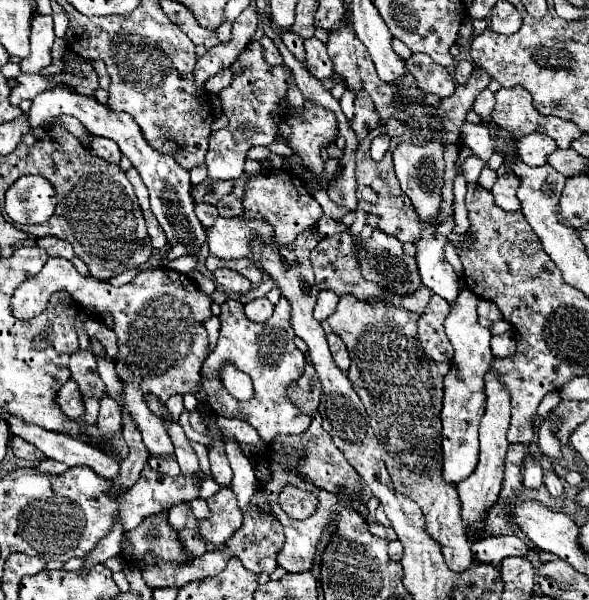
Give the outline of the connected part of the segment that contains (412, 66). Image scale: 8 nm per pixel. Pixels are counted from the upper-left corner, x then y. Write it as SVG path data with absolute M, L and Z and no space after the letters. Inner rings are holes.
M412 54L412 58L406 60L406 68L410 74L416 76L418 86L424 92L436 94L438 98L448 98L456 88L452 74L444 66L436 64L430 56Z

